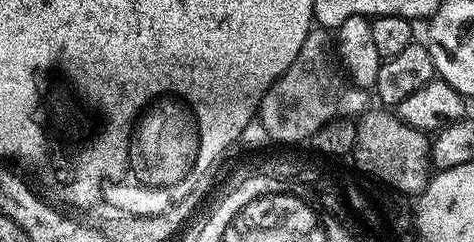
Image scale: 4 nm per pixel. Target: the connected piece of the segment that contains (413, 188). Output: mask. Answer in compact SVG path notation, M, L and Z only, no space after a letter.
M367 110L357 120L358 136L354 142L352 159L358 162L359 172L390 179L390 182L396 184L398 192L410 197L417 196L425 191L432 178L431 140L427 132L417 131L399 119L393 110L378 110L382 111Z

